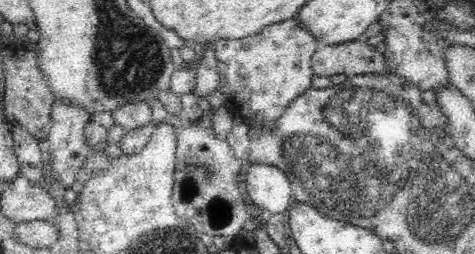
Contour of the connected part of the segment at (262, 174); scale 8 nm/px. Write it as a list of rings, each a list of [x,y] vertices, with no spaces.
[[[251,163],[247,171],[246,193],[266,215],[285,213],[293,201],[289,178],[274,165]]]

